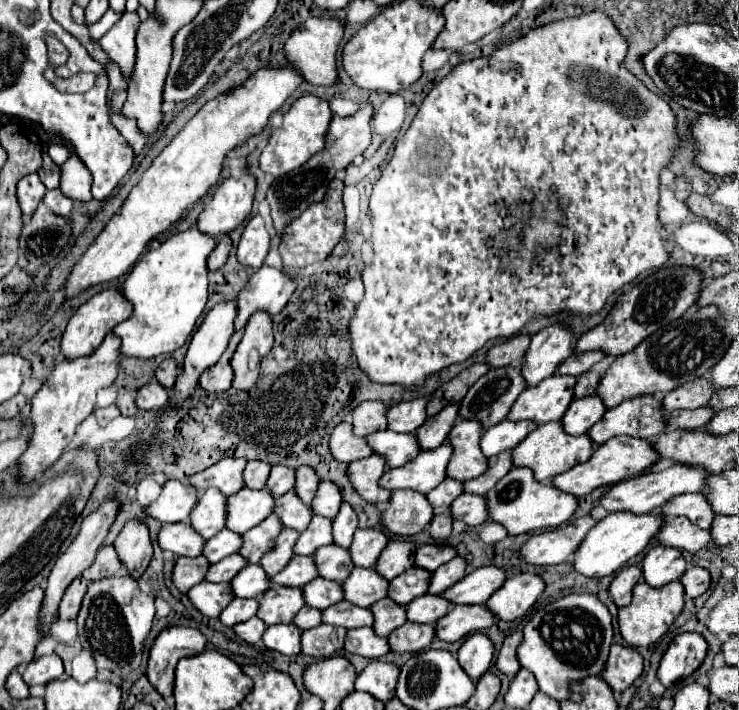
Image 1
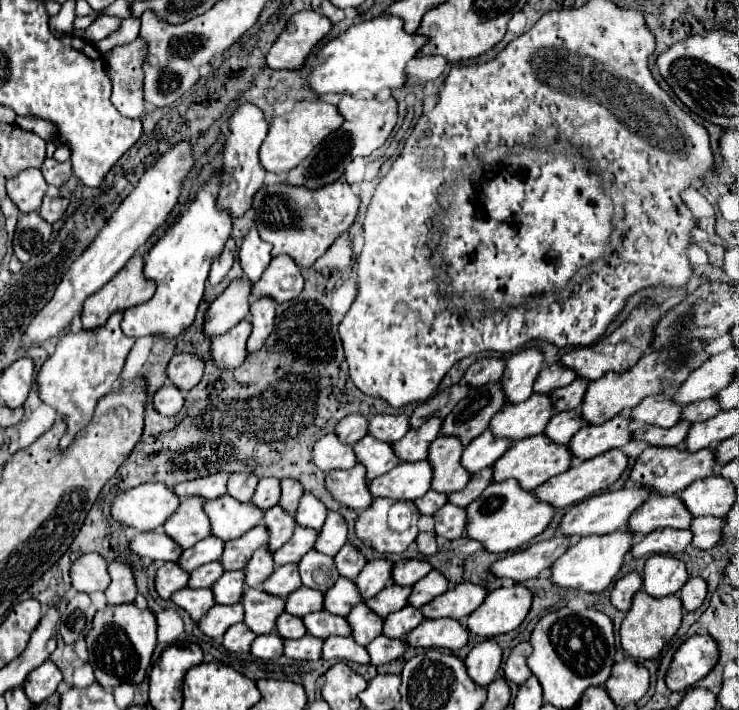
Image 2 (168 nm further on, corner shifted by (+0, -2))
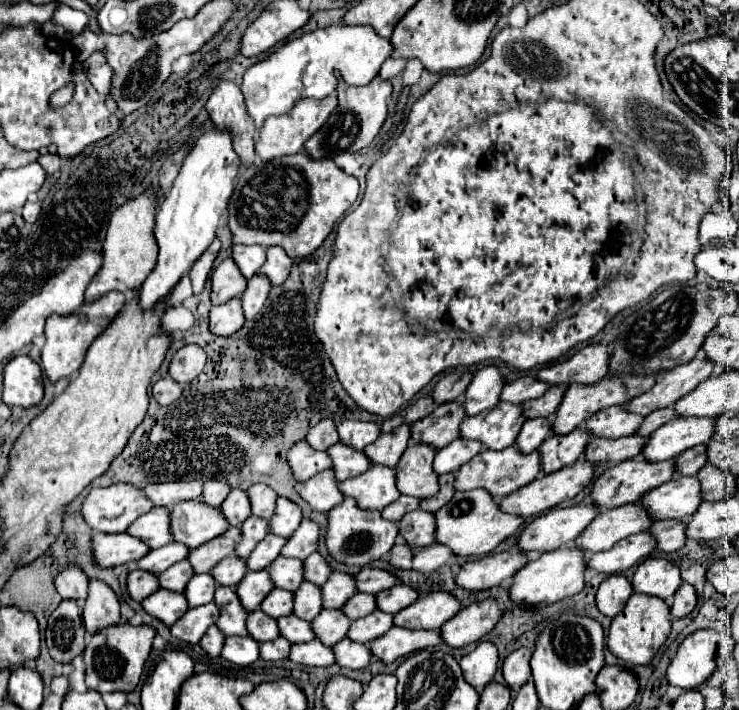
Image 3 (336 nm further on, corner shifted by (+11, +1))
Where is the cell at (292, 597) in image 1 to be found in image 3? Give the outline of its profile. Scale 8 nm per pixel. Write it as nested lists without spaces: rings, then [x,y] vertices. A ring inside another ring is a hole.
[[[217,585],[215,603],[217,603],[219,611],[221,611],[221,617],[217,621],[219,629],[225,635],[247,635],[245,617],[249,617],[249,611],[241,605],[237,593],[231,587]]]

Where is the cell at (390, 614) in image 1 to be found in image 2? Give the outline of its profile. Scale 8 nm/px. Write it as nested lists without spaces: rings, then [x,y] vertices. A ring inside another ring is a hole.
[[[356,604],[352,608],[352,612],[346,616],[352,632],[350,636],[358,642],[358,644],[368,644],[368,640],[374,640],[376,636],[380,636],[380,628],[382,628],[382,618],[376,616],[366,604]]]

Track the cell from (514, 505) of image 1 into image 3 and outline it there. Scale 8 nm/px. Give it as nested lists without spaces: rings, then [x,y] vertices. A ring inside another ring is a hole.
[[[485,489],[455,493],[453,499],[435,513],[435,519],[437,519],[437,535],[435,535],[437,543],[451,547],[451,551],[461,557],[471,557],[471,555],[481,557],[491,553],[499,543],[515,535],[517,529],[525,523],[523,517],[501,511],[499,503],[493,497],[489,497]]]

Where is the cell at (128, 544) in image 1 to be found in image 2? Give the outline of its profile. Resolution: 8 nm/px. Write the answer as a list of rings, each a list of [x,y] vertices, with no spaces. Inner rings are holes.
[[[108,564],[108,574],[112,578],[110,586],[106,588],[106,604],[128,604],[136,598],[136,586],[132,570],[126,564]]]

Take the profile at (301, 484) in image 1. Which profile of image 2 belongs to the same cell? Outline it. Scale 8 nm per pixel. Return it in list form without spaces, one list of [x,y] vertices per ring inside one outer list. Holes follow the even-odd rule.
[[[282,480],[280,482],[280,508],[288,514],[296,512],[296,504],[300,502],[302,496],[302,488],[296,484],[296,480]]]

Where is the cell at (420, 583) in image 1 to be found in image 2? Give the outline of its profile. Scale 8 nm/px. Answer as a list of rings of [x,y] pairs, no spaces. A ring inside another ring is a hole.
[[[390,584],[380,594],[376,594],[372,600],[368,600],[366,606],[372,608],[372,612],[376,612],[380,618],[386,618],[388,614],[406,606],[408,592],[412,592],[412,590],[410,588],[396,588],[396,584]]]

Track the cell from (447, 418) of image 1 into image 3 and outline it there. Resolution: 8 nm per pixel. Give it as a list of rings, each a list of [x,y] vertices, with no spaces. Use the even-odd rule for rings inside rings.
[[[401,425],[391,433],[383,433],[375,443],[367,445],[363,451],[371,459],[371,463],[395,467],[403,451],[407,449],[407,443],[409,443],[409,425]]]

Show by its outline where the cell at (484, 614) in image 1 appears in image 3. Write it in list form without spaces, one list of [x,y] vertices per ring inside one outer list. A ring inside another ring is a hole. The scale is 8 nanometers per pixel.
[[[391,627],[389,633],[383,637],[375,639],[371,645],[371,653],[379,657],[385,663],[393,663],[399,657],[407,657],[409,653],[437,647],[441,643],[441,633],[431,631],[431,629],[401,629],[401,627]]]

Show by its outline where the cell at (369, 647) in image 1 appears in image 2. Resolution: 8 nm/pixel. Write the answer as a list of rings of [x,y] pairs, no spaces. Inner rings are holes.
[[[330,636],[324,640],[322,646],[322,660],[334,660],[334,662],[358,662],[368,664],[368,652],[364,646],[356,644],[352,636]]]

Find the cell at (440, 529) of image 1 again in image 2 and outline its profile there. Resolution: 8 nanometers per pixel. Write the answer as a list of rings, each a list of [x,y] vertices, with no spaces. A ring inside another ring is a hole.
[[[422,532],[416,538],[416,548],[420,554],[424,556],[434,556],[438,552],[438,544],[436,544],[436,534],[434,532]]]

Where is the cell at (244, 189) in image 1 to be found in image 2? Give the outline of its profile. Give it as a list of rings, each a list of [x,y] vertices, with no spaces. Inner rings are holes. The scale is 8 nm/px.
[[[244,102],[228,118],[228,130],[230,134],[226,136],[226,142],[224,142],[224,182],[218,196],[218,204],[228,212],[232,212],[234,218],[238,218],[246,210],[250,210],[252,196],[258,192],[258,188],[264,182],[266,170],[260,164],[258,150],[268,134],[268,122],[264,120],[264,114],[256,104]]]

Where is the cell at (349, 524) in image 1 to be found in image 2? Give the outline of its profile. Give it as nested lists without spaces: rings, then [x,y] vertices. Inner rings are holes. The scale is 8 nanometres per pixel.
[[[328,512],[326,522],[314,542],[314,550],[326,556],[336,556],[336,552],[346,544],[346,534],[348,534],[348,526],[344,518],[338,512]]]

